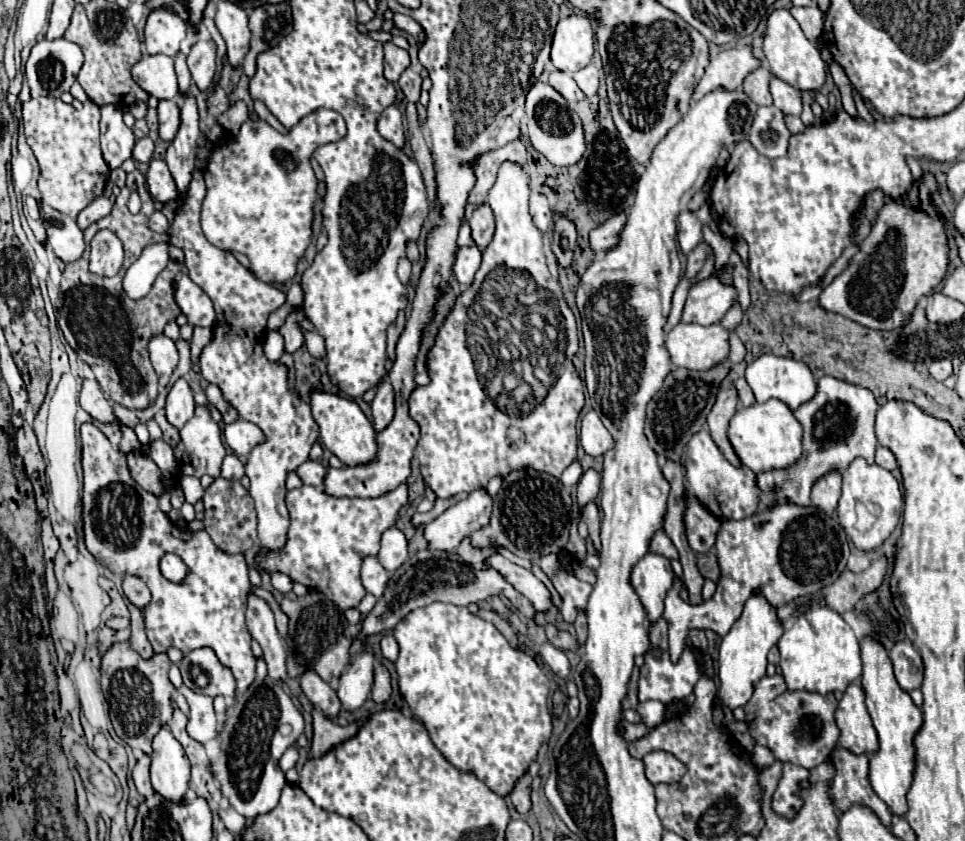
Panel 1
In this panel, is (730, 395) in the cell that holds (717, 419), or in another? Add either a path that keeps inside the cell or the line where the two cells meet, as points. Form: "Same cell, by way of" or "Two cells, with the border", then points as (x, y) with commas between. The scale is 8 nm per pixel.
Same cell, by way of (726, 409)

